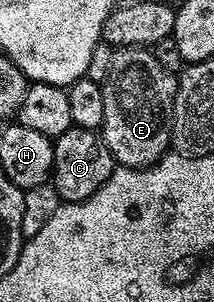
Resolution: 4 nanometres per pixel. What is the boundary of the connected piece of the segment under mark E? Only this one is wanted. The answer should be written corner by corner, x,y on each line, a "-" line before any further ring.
117,47
111,52
108,76
102,79
106,117
104,144
121,167
151,167
172,147
172,106
178,86
173,72
158,65
155,54
143,47

